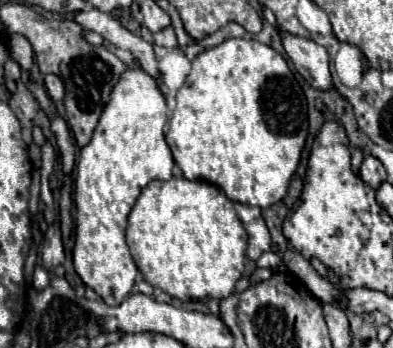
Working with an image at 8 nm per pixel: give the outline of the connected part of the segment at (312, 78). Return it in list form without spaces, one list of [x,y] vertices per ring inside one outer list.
[[[280,32],[280,38],[288,58],[294,62],[294,68],[312,88],[324,90],[332,84],[328,70],[328,54],[324,46],[316,44],[314,40],[294,36],[290,32]]]

